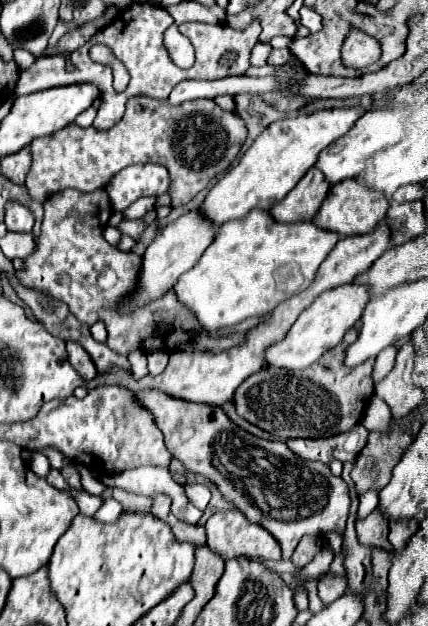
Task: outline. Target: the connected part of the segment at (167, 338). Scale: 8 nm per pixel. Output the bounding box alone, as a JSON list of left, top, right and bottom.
[17,188,259,356]

